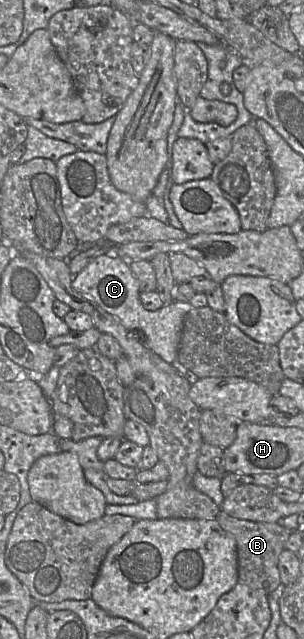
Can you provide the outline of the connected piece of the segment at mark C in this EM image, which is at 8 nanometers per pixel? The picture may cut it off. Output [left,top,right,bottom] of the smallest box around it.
[72,255,193,363]

